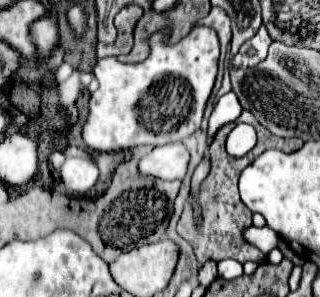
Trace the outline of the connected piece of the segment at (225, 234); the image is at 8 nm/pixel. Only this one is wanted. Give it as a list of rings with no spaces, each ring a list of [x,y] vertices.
[[[248,110],[242,112],[242,116],[238,118],[238,122],[248,122],[248,124],[252,124],[252,126],[256,128],[256,132],[258,132],[258,144],[256,144],[246,156],[242,156],[242,158],[232,158],[232,156],[228,156],[228,152],[226,152],[226,148],[224,148],[224,142],[226,142],[228,132],[234,128],[234,124],[228,124],[228,126],[220,128],[218,134],[214,136],[212,144],[210,144],[210,160],[212,160],[210,174],[206,176],[206,180],[204,180],[202,186],[200,186],[200,198],[198,198],[198,202],[200,202],[202,208],[204,208],[204,220],[202,220],[200,226],[196,226],[194,220],[192,220],[190,204],[186,204],[184,214],[182,214],[180,222],[178,222],[178,234],[180,234],[182,238],[186,238],[186,240],[192,244],[194,254],[196,254],[196,260],[198,260],[200,264],[204,264],[206,260],[216,260],[216,262],[220,262],[220,260],[224,260],[224,258],[234,258],[234,260],[238,260],[238,262],[242,262],[242,264],[248,262],[248,260],[262,262],[264,256],[262,256],[254,246],[250,246],[248,242],[244,242],[244,238],[242,238],[242,232],[244,232],[248,226],[252,226],[252,212],[250,212],[248,206],[242,204],[242,200],[240,200],[240,194],[238,194],[238,176],[240,176],[240,172],[242,172],[248,164],[252,164],[252,162],[254,162],[264,150],[268,150],[268,148],[278,148],[278,150],[282,150],[282,152],[294,152],[294,150],[298,150],[298,148],[304,144],[304,142],[298,140],[298,138],[278,138],[278,136],[270,134],[262,124],[258,124],[258,120],[256,120]]]

